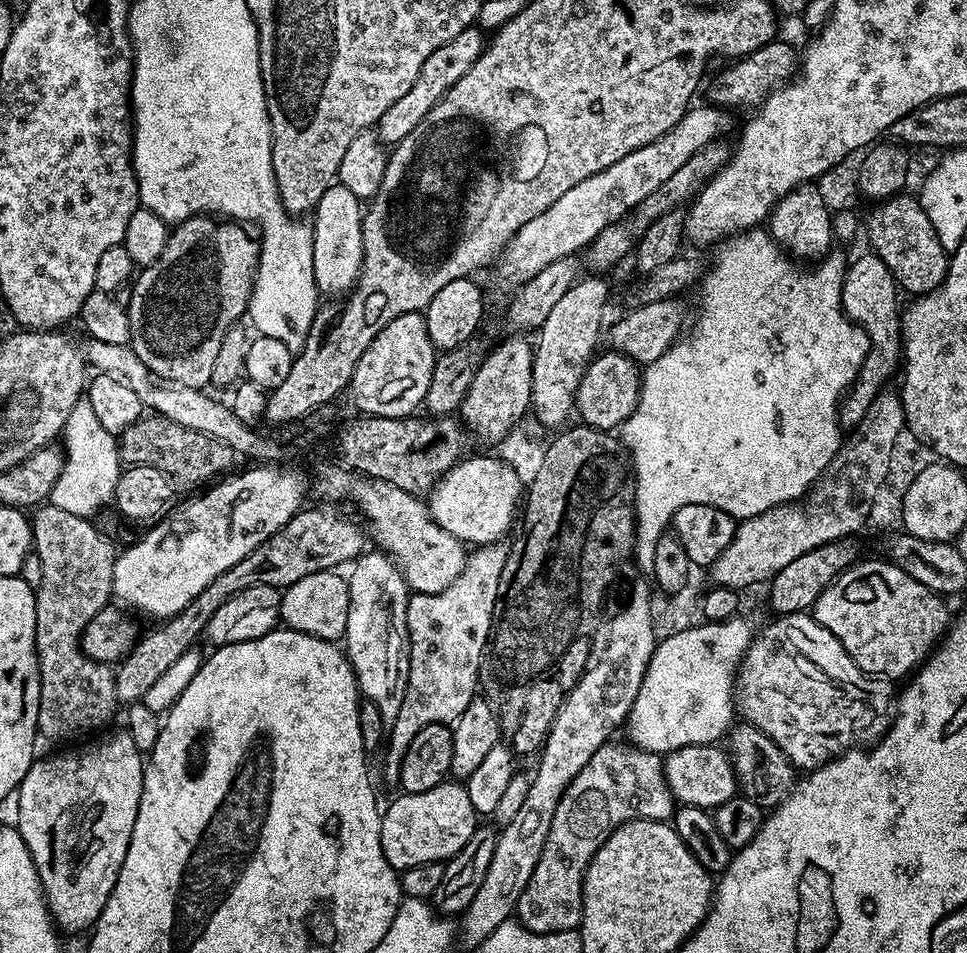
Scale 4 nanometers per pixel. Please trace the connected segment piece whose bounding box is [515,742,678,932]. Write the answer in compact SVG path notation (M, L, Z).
M628 742L616 743L603 744L594 758L582 766L582 770L562 794L558 810L554 810L554 822L550 822L550 834L546 834L542 858L538 858L538 866L534 866L534 874L530 874L530 882L526 882L526 890L522 890L522 898L515 911L519 923L531 932L571 932L579 929L580 914L584 910L584 871L597 850L610 838L610 834L618 830L618 826L631 820L668 822L673 819L678 802L668 789L661 753L647 752L645 748L637 748Z

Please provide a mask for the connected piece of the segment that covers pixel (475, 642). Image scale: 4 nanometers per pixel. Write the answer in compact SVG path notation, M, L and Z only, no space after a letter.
M504 542L481 544L467 553L467 564L455 584L440 593L409 595L408 657L410 674L406 698L398 718L390 722L386 736L388 757L384 760L384 780L393 786L400 783L400 763L414 742L414 734L422 726L431 724L455 725L456 719L478 696L480 662L492 634L492 621L496 614L498 582L506 566L509 545Z

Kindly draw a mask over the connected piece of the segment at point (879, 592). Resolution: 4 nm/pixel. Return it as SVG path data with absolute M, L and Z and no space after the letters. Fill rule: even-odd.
M887 559L864 560L847 568L830 587L822 590L818 602L810 609L817 625L844 647L846 654L870 676L889 682L903 681L924 663L950 627L945 597L932 592L922 582L910 578L906 570L888 563Z

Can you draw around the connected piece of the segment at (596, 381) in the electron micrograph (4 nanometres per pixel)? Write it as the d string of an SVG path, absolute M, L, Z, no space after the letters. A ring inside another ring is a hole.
M601 351L588 363L588 369L582 374L582 382L576 391L575 415L581 416L589 428L603 432L619 429L634 414L640 401L641 369L638 364L629 360L624 354L613 351ZM604 352L604 353L603 353Z

